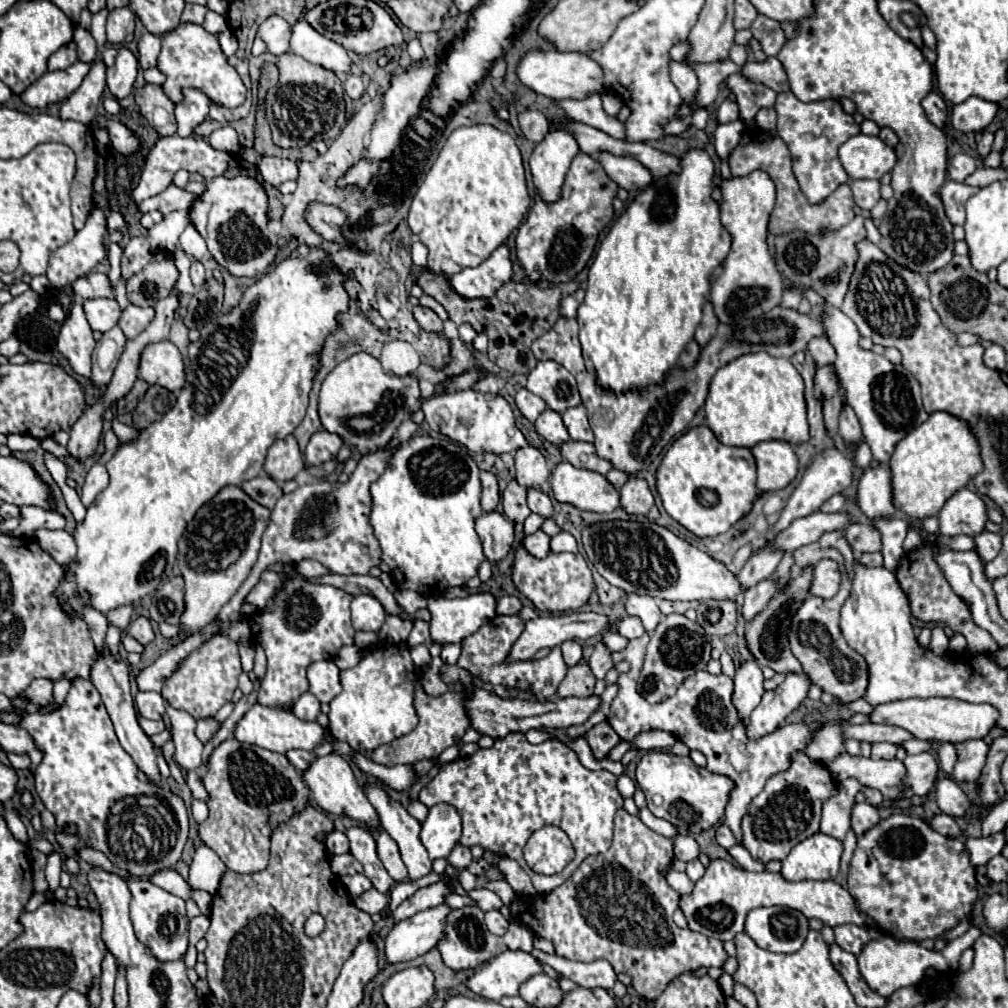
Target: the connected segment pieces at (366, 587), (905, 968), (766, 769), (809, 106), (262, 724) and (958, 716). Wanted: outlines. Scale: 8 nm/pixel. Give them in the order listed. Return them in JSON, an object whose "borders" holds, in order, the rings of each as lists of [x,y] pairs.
{"borders":[[[[328,573],[324,575],[322,579],[306,579],[310,583],[324,583],[324,585],[332,585],[332,587],[338,587],[350,595],[358,595],[358,593],[370,593],[374,595],[382,605],[384,609],[390,613],[390,615],[402,615],[406,619],[410,619],[410,615],[402,613],[398,603],[394,601],[394,595],[386,591],[386,587],[382,585],[380,579],[376,577],[370,577],[370,575],[336,575],[336,573]]],[[[972,925],[962,937],[952,939],[942,951],[930,951],[930,949],[924,949],[922,945],[918,945],[914,941],[898,941],[898,939],[894,939],[890,935],[884,935],[880,939],[868,941],[866,947],[860,951],[860,955],[856,959],[858,959],[858,967],[860,967],[860,973],[862,973],[862,979],[868,983],[868,987],[872,991],[876,991],[878,995],[888,997],[890,993],[894,993],[900,987],[918,985],[924,979],[924,975],[926,975],[926,971],[930,967],[936,969],[936,971],[956,971],[962,951],[972,947],[974,941],[980,935],[982,935],[980,927]]],[[[644,633],[642,637],[628,641],[628,645],[622,651],[612,653],[612,663],[618,665],[620,661],[628,661],[630,671],[618,675],[618,681],[616,681],[618,695],[612,701],[612,707],[610,707],[606,721],[614,727],[614,731],[624,741],[630,741],[638,733],[652,731],[652,729],[672,733],[684,745],[688,745],[688,749],[696,749],[696,751],[704,753],[706,761],[708,761],[708,765],[706,765],[708,771],[728,775],[730,779],[734,779],[736,787],[730,795],[724,821],[734,831],[734,835],[740,843],[742,841],[740,821],[746,813],[748,803],[762,791],[762,787],[764,787],[766,779],[770,779],[770,775],[776,775],[778,771],[786,771],[786,767],[790,767],[790,759],[798,751],[806,751],[814,733],[824,723],[818,723],[818,721],[814,721],[814,723],[788,723],[784,727],[778,727],[770,735],[764,735],[760,739],[748,739],[746,723],[742,719],[738,719],[738,711],[734,711],[734,703],[732,703],[734,681],[732,681],[732,677],[728,677],[724,673],[710,675],[708,671],[696,671],[694,675],[690,675],[690,679],[686,679],[678,687],[676,695],[672,695],[656,705],[650,705],[644,697],[640,697],[636,693],[636,679],[638,679],[640,669],[642,669],[648,639],[650,637]]],[[[792,91],[778,93],[774,109],[778,113],[778,135],[790,149],[794,161],[794,175],[800,183],[800,191],[810,205],[818,205],[842,183],[850,181],[846,169],[838,159],[838,149],[842,143],[846,143],[846,139],[860,133],[860,125],[854,121],[852,115],[844,113],[838,101],[824,99],[804,103]]],[[[256,703],[250,711],[244,713],[244,717],[236,723],[234,729],[234,739],[242,741],[242,743],[250,743],[250,745],[258,745],[270,751],[278,751],[278,753],[286,753],[290,749],[306,749],[312,751],[320,741],[324,739],[332,739],[332,735],[322,729],[318,723],[308,723],[308,721],[300,721],[298,717],[294,717],[292,713],[286,711],[278,711],[272,707],[264,707],[260,703]]],[[[946,697],[906,699],[906,701],[894,701],[894,703],[874,707],[870,721],[902,727],[902,729],[910,731],[916,739],[958,743],[958,741],[966,741],[966,739],[986,737],[990,733],[990,729],[998,723],[998,711],[990,705],[976,705],[976,703],[966,703],[960,699],[946,699]]]]}

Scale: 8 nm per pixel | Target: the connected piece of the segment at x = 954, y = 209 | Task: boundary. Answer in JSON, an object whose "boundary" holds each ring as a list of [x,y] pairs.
{"boundary":[[[946,181],[940,189],[940,197],[946,209],[948,219],[952,221],[952,225],[964,225],[966,221],[966,213],[964,213],[964,205],[966,201],[978,193],[978,187],[970,187],[966,183],[954,183],[954,181]]]}

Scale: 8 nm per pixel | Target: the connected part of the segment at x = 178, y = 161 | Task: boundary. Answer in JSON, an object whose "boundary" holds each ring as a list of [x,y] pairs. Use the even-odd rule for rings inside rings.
{"boundary":[[[160,137],[158,143],[152,147],[152,151],[146,157],[146,165],[140,177],[140,183],[132,190],[131,198],[138,204],[142,201],[160,194],[166,187],[172,183],[172,177],[178,169],[186,169],[190,173],[200,173],[204,179],[214,179],[218,175],[224,175],[228,161],[230,161],[230,153],[226,151],[216,151],[214,147],[210,147],[202,137]]]}

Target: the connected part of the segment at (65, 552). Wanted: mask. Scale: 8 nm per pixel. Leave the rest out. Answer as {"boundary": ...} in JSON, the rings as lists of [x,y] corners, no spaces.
{"boundary":[[[40,529],[34,533],[36,543],[52,555],[52,559],[60,565],[60,567],[70,567],[70,563],[74,563],[74,555],[76,555],[76,543],[74,537],[66,531],[48,531],[48,529]]]}

